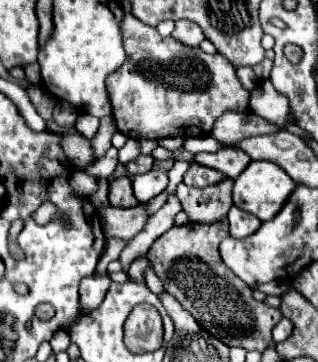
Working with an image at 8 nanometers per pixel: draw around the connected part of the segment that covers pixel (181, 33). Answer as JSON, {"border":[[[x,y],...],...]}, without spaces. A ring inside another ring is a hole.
{"border":[[[182,20],[182,24],[176,24],[172,36],[174,36],[178,42],[182,42],[182,44],[186,44],[186,46],[194,46],[194,48],[200,46],[200,42],[204,40],[204,34],[202,34],[200,26],[194,24],[194,22],[190,22],[190,20]]]}

